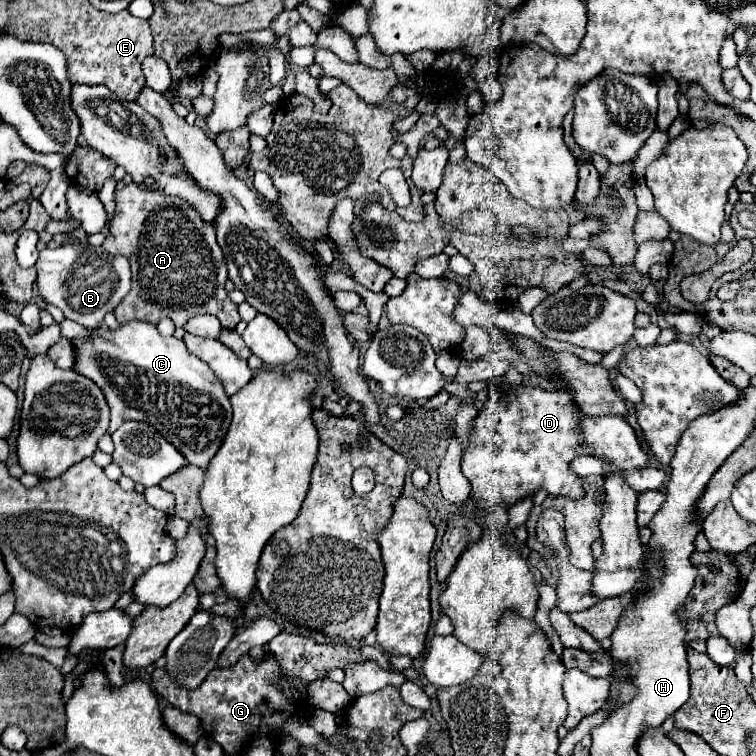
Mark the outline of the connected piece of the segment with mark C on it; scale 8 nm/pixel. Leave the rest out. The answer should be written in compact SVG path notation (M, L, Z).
M126 321L116 329L98 327L92 331L88 339L72 339L76 361L74 371L92 379L104 393L110 405L110 433L118 429L124 421L144 421L152 425L160 435L164 435L184 457L188 463L206 469L210 459L222 445L222 439L230 427L232 409L230 399L222 389L222 383L216 379L212 369L204 365L198 357L188 353L184 341L176 337L164 337L158 333L154 323L148 321Z

